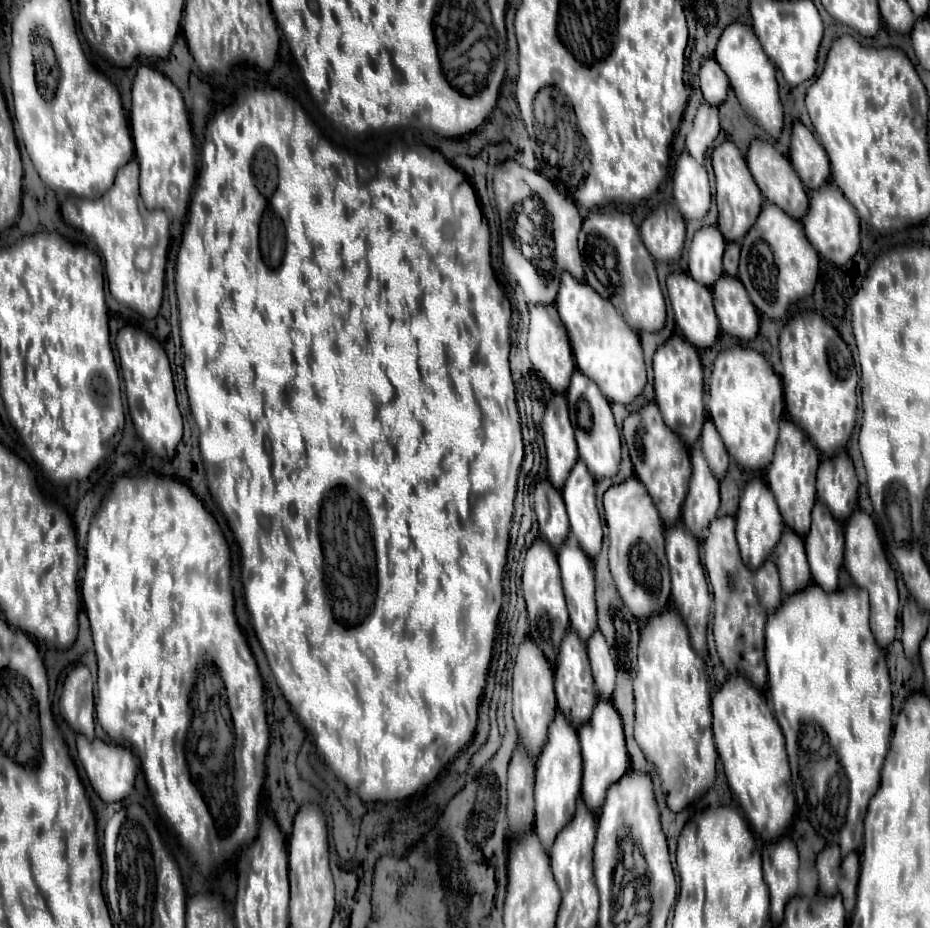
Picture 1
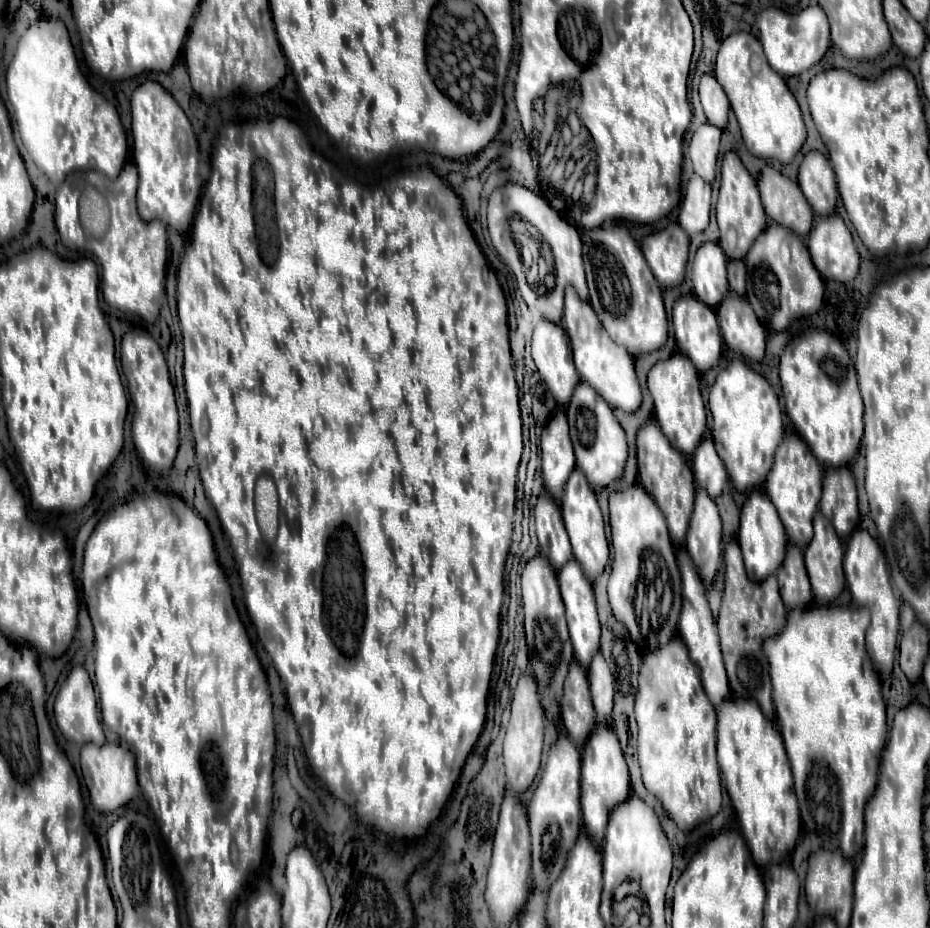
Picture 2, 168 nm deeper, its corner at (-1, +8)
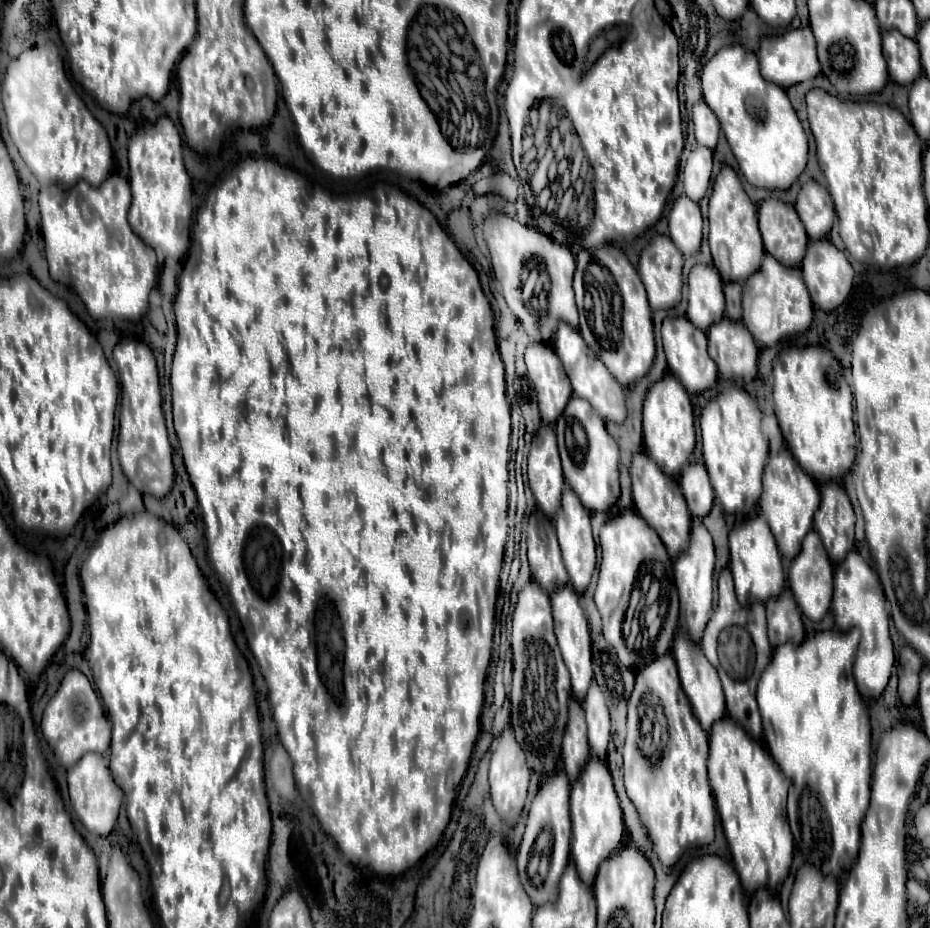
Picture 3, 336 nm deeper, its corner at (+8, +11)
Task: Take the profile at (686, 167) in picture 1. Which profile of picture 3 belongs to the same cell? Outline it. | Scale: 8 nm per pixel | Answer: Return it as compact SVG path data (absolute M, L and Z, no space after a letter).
M686 195L676 197L668 215L668 227L672 241L678 245L678 249L682 249L684 255L696 253L702 243L704 227L700 205Z

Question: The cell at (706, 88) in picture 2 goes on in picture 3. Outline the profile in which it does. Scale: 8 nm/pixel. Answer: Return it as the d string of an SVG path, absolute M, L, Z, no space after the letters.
M704 99L694 103L692 121L694 121L694 131L696 131L696 141L700 145L706 145L706 147L714 149L716 141L718 141L718 135L720 135L720 121Z

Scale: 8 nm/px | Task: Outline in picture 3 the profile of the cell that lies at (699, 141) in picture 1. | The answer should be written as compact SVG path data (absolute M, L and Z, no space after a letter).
M694 145L686 167L684 167L684 189L694 201L700 201L710 185L712 173L712 151L704 145Z

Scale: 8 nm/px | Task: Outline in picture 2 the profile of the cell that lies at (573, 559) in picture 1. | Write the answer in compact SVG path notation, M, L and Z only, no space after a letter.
M569 560L559 570L557 580L559 580L559 586L561 586L567 626L569 626L569 634L571 634L571 642L573 642L573 650L575 650L575 660L581 664L581 668L587 670L589 664L591 664L591 656L595 656L595 652L599 650L599 636L601 636L599 618L597 618L597 610L595 610L593 588L591 588L591 582L583 576L583 572L581 572L581 568L575 560Z

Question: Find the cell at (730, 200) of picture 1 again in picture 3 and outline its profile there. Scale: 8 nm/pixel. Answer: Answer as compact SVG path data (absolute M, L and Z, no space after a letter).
M724 165L714 181L708 205L708 225L710 251L714 257L714 267L720 271L722 281L746 281L760 267L764 245L758 231L756 205L748 199L736 171L730 165Z

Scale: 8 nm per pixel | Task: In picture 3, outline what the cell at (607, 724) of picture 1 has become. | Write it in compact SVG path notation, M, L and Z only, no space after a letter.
M590 757L586 769L582 769L578 781L572 785L570 793L570 817L572 817L572 849L570 855L578 865L578 873L586 877L586 881L594 881L598 865L610 857L622 843L622 809L618 803L618 795L614 789L614 781L608 765L598 761L598 757Z

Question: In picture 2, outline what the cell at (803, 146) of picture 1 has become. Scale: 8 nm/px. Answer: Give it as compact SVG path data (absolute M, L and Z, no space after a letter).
M809 152L799 168L799 188L817 216L831 216L837 206L837 184L829 160L819 152Z

